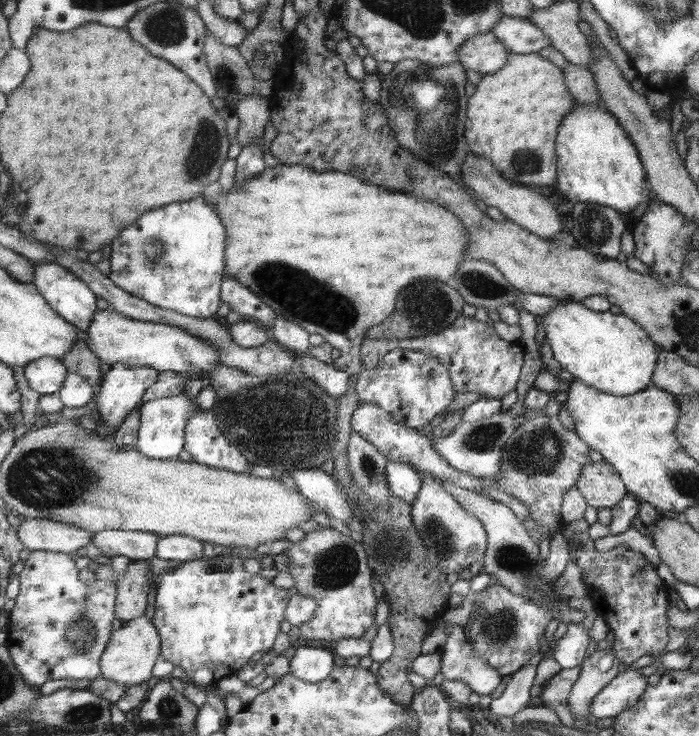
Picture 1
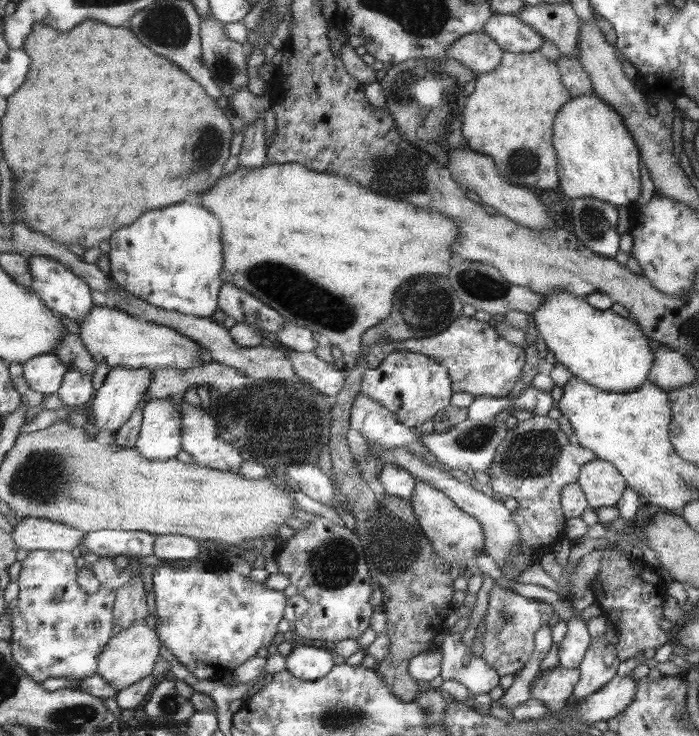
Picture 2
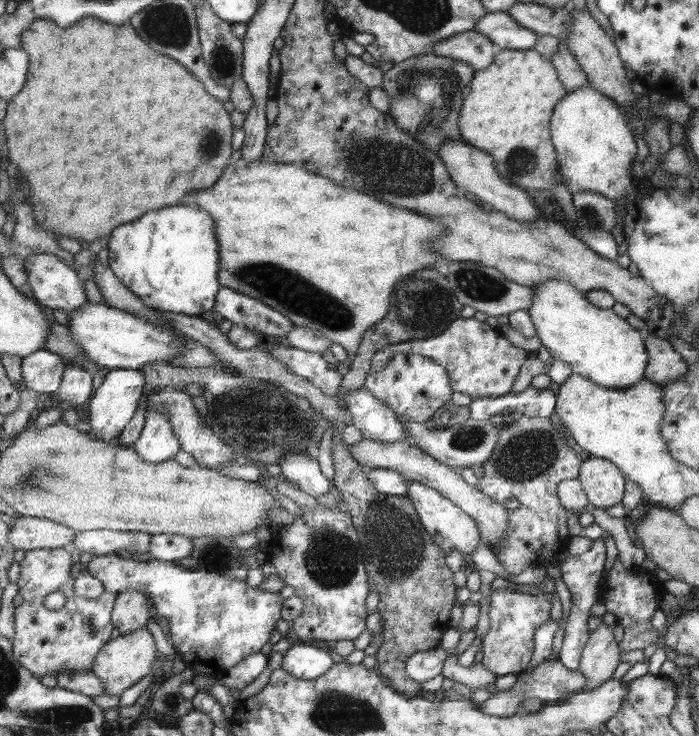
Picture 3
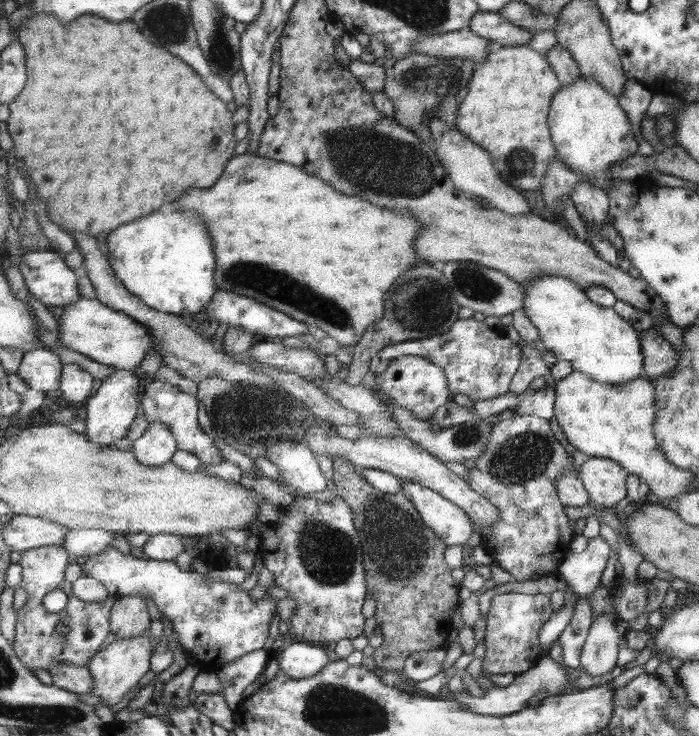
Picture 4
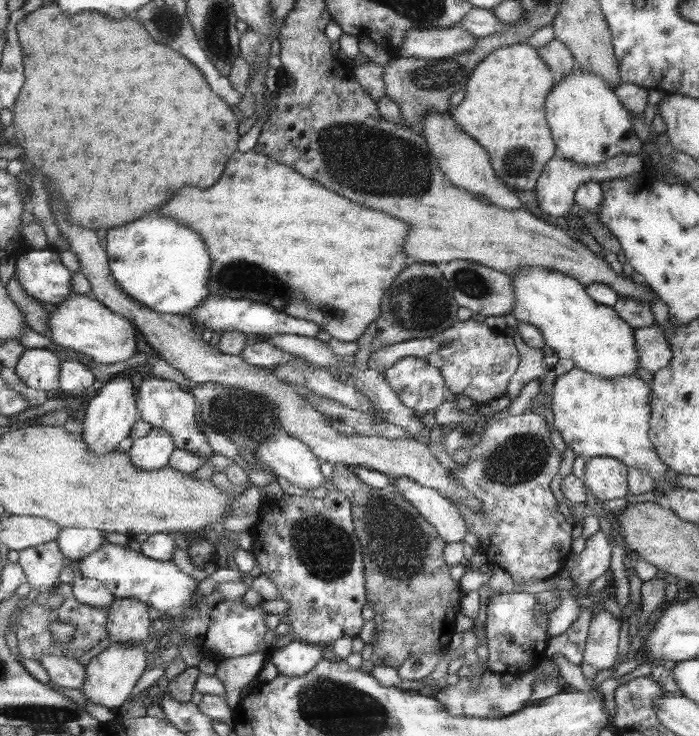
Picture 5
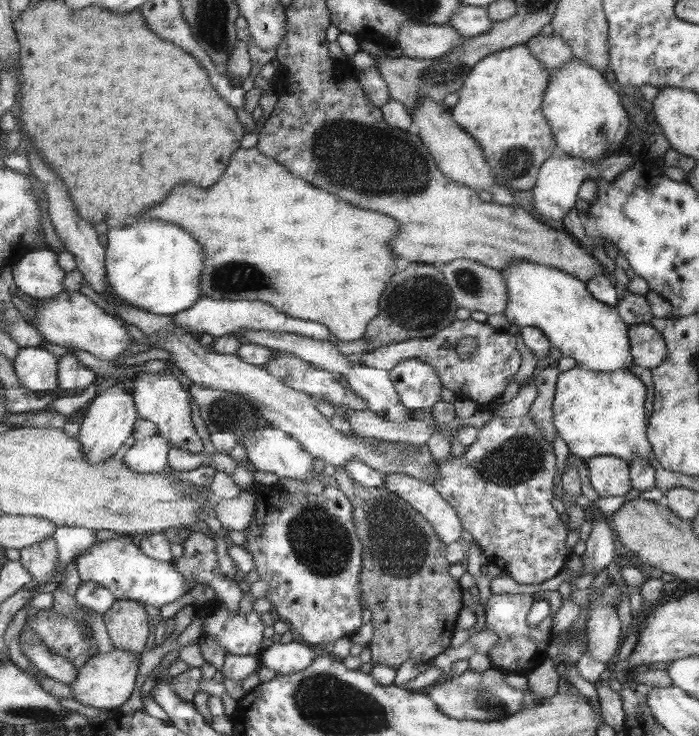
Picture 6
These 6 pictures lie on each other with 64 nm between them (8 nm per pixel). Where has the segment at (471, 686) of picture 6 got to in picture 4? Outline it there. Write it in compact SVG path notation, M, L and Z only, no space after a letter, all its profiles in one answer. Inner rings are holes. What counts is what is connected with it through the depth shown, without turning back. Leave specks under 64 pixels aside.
M544 656L535 662L532 669L515 676L515 680L511 682L509 686L505 686L505 688L498 688L492 684L489 690L483 690L485 695L481 696L481 698L475 698L467 694L465 688L463 688L463 692L461 693L443 691L440 695L452 700L452 702L457 702L460 706L464 706L464 709L468 710L468 712L473 711L475 714L495 717L509 716L509 714L525 709L527 706L526 703L532 695L546 693L546 697L555 697L565 694L565 692L581 691L593 686L600 686L601 684L614 680L622 673L622 668L624 668L624 666L615 666L603 677L591 677L581 671L576 677L576 680L567 680L567 674L565 674L565 670L559 665L559 663L554 662L551 658L549 658L549 656Z

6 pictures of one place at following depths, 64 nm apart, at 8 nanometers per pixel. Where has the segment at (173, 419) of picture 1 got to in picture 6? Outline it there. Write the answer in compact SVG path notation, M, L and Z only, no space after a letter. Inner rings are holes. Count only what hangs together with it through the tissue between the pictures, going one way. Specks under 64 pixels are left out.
M157 434L136 440L121 458L132 472L158 474L169 468L166 461L167 450L170 450L169 442Z

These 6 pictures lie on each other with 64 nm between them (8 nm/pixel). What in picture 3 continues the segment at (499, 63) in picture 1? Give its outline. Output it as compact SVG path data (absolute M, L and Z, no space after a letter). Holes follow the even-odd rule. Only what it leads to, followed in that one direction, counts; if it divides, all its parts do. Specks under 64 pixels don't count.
M475 30L453 34L431 46L431 54L464 62L473 71L483 70L491 65L495 53L497 53L497 48L490 38Z

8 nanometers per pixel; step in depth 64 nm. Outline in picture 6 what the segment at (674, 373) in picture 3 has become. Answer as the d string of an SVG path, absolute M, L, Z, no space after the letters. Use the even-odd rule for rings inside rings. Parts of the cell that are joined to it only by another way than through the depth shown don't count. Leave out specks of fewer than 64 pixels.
M637 324L628 326L628 331L632 364L652 369L665 360L666 344L662 335L654 327L649 324Z

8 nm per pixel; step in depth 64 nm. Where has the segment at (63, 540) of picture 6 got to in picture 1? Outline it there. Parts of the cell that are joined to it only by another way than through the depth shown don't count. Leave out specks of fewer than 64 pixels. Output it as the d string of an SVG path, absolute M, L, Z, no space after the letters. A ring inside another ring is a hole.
M105 530L93 533L91 542L106 557L125 556L130 561L151 559L159 535L139 531Z

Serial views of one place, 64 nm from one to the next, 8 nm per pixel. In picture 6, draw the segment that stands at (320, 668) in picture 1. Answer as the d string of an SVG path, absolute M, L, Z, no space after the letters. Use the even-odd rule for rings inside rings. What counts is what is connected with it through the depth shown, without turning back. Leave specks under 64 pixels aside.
M293 639L285 644L271 643L259 654L260 667L267 667L275 675L289 675L307 669L317 655L317 648Z

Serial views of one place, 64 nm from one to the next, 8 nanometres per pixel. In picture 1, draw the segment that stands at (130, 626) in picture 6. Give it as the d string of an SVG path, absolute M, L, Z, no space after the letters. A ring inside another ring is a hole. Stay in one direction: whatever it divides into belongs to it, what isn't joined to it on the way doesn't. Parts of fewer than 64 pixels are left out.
M148 559L142 561L130 561L123 576L117 580L118 596L115 602L115 614L119 617L119 625L125 621L143 615L145 610L145 596L149 592L147 584Z

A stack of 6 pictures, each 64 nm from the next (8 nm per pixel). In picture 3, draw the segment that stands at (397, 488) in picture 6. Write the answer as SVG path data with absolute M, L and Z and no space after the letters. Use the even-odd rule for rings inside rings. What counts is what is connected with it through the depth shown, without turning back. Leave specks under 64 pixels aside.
M409 482L405 490L406 498L414 505L414 510L418 513L418 518L427 532L433 536L435 544L443 550L459 550L469 557L477 544L479 544L478 526L471 519L470 515L464 512L460 507L455 506L449 499L440 495L435 489L420 482Z

